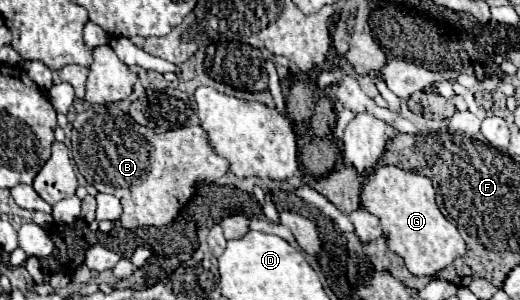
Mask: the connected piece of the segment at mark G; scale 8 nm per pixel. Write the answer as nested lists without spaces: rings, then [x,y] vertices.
[[[380,166],[362,188],[362,208],[380,218],[390,250],[404,258],[406,268],[414,276],[434,276],[440,268],[452,264],[452,260],[466,252],[458,228],[438,210],[434,186],[426,176],[396,166]]]

